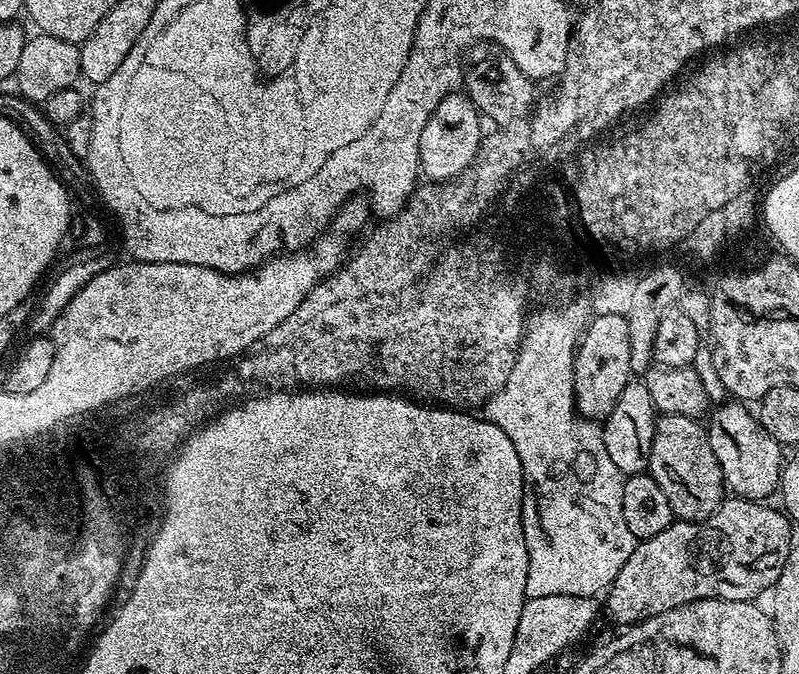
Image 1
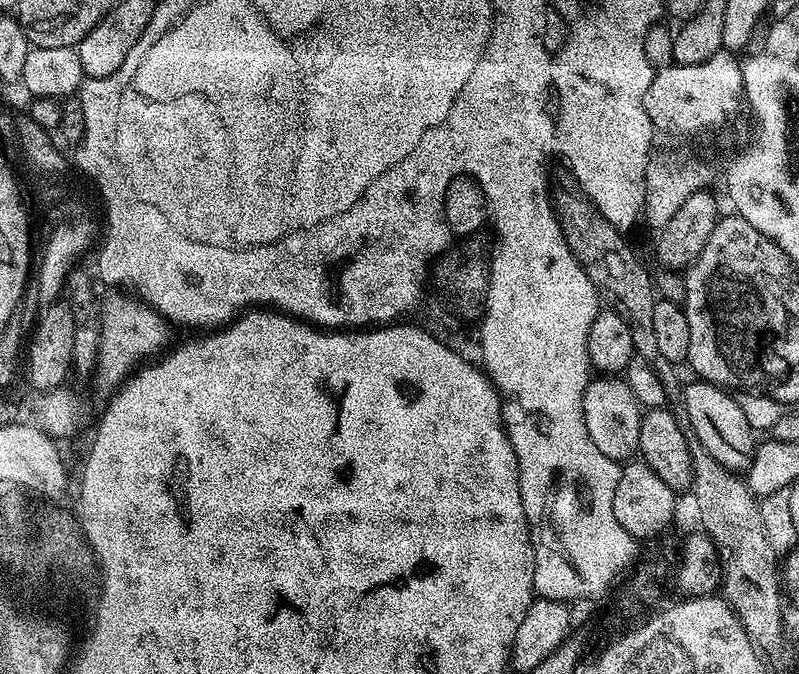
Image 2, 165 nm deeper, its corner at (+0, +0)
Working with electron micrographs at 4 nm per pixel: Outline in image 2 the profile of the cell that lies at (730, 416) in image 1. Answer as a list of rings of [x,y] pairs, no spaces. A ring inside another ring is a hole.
[[[707,382],[695,383],[683,389],[682,405],[689,414],[690,424],[698,442],[721,466],[728,468],[732,473],[747,473],[756,456],[757,433],[750,426],[750,422],[746,422],[746,414],[742,414],[738,402],[734,402],[734,398],[724,389],[716,388]]]

